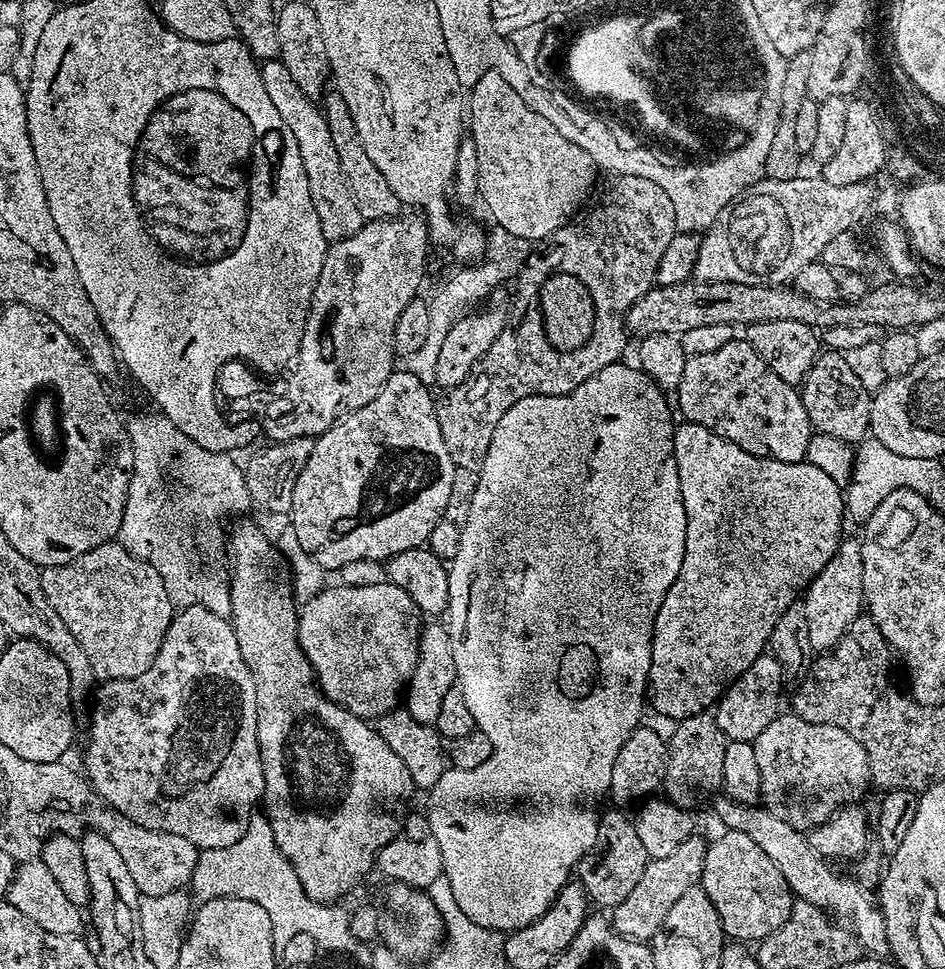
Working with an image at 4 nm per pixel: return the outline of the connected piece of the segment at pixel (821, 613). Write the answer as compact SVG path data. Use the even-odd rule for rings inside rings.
M841 539L834 558L822 566L822 570L808 584L802 601L806 606L807 629L810 630L810 646L813 653L823 654L843 638L865 607L862 590L862 546L860 540Z

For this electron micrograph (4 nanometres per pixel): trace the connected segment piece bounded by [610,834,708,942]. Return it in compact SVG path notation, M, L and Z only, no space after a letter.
M694 834L686 838L686 842L678 846L678 850L666 854L666 858L649 859L646 870L642 870L642 878L638 878L634 885L634 890L630 890L630 895L618 907L611 909L613 928L629 940L651 941L658 934L662 922L666 922L666 914L670 914L674 902L678 902L678 898L686 894L686 890L699 885L707 849L706 840L700 834Z

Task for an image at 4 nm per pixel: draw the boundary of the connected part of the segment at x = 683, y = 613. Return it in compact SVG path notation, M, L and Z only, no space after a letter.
M680 422L673 427L672 433L678 486L682 486L682 506L686 506L686 554L682 554L682 570L678 570L678 578L674 578L670 590L666 590L666 598L662 598L662 606L654 622L647 695L650 697L650 708L658 715L665 716L671 722L679 722L711 709L725 688L747 670L750 662L765 655L771 631L777 625L778 618L798 600L792 592L772 592L772 584L784 584L784 572L792 572L792 468L797 468L801 462L778 462L765 456L755 456L742 450L742 446L734 446L734 442L723 440L714 434L714 430L706 430L706 426Z

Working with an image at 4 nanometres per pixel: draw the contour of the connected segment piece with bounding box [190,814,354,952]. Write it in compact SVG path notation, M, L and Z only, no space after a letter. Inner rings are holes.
M253 814L238 842L228 848L206 848L197 855L190 892L197 901L213 900L229 896L258 902L266 914L270 914L274 946L282 947L294 934L310 934L321 949L344 952L354 944L348 925L349 913L336 908L335 903L321 904L306 894L294 866L280 852L274 842L272 827L267 815Z

